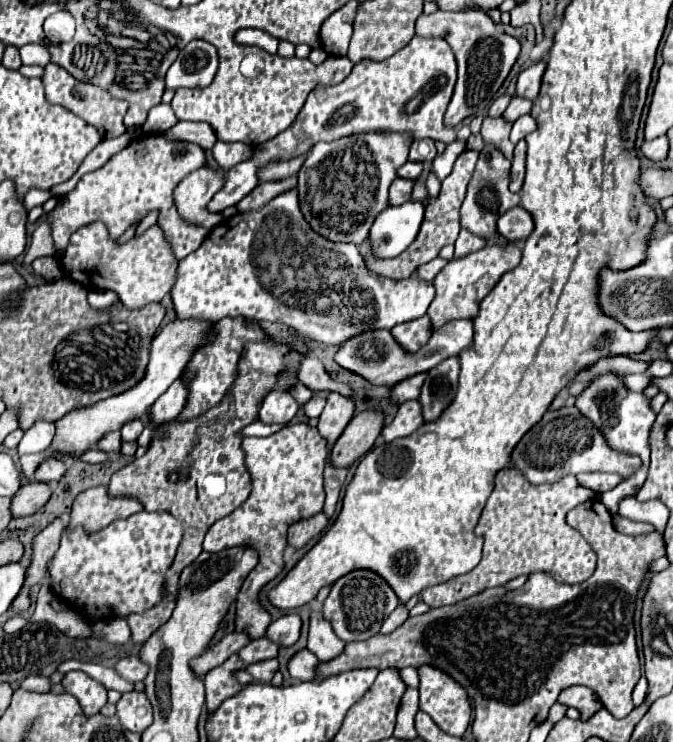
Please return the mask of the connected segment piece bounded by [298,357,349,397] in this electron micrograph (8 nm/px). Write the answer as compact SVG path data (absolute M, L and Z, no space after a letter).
M306 357L301 362L298 378L311 391L335 391L349 397L349 389L345 387L345 384L333 381L318 359Z

